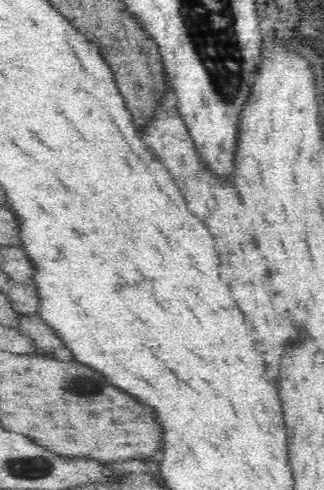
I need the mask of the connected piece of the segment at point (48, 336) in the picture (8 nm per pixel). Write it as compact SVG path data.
M36 312L30 314L18 313L16 328L30 337L34 349L39 352L50 354L50 350L63 347L62 341L56 337L56 334L52 332L48 325L44 324L40 315Z

